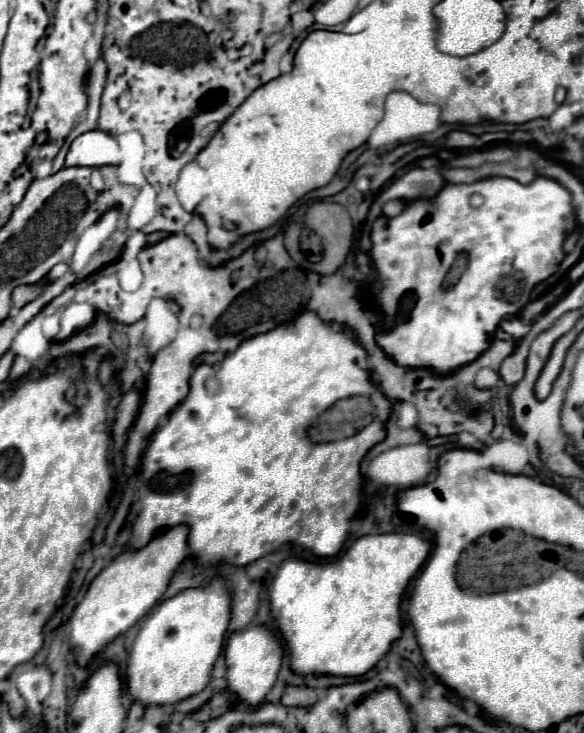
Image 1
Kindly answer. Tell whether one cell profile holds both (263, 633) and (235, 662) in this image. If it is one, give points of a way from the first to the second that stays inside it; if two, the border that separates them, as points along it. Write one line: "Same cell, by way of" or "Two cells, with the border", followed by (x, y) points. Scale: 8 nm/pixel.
Same cell, by way of (255, 654)

